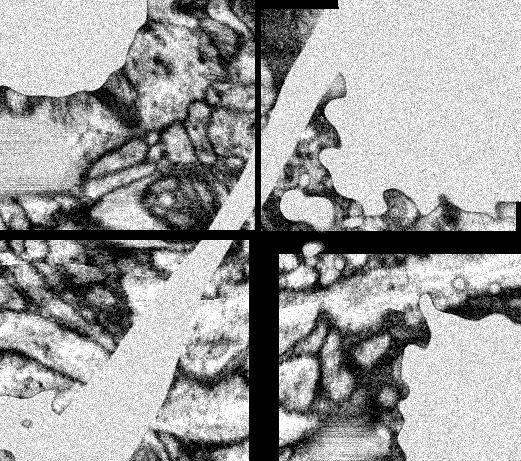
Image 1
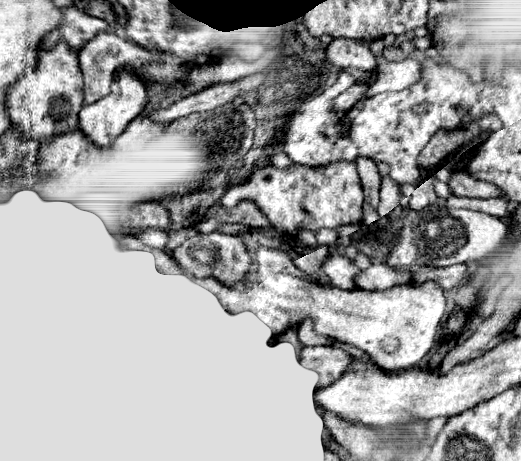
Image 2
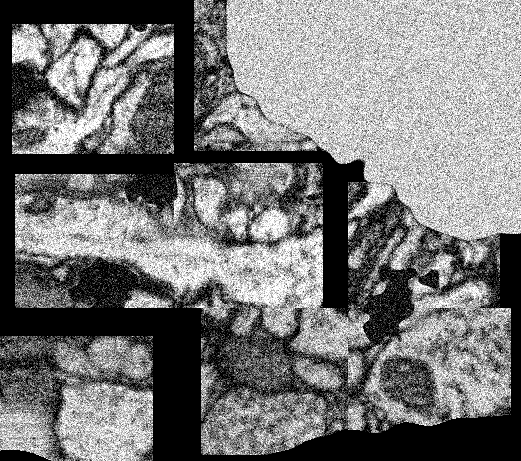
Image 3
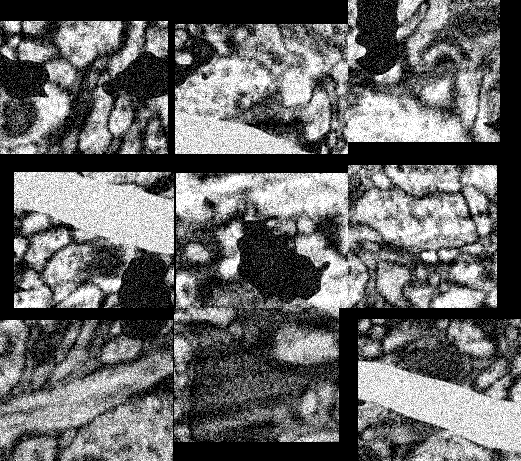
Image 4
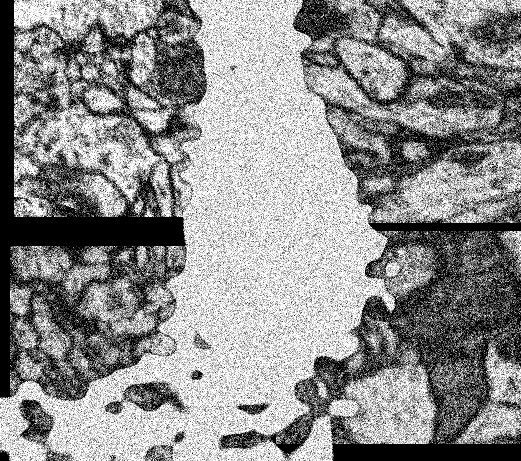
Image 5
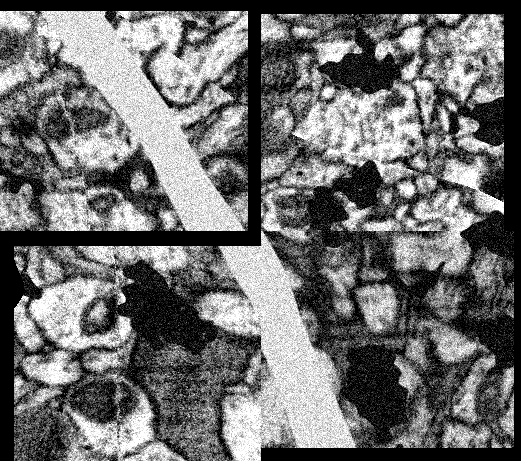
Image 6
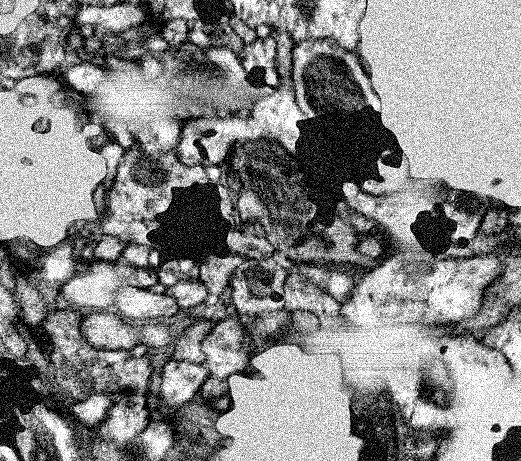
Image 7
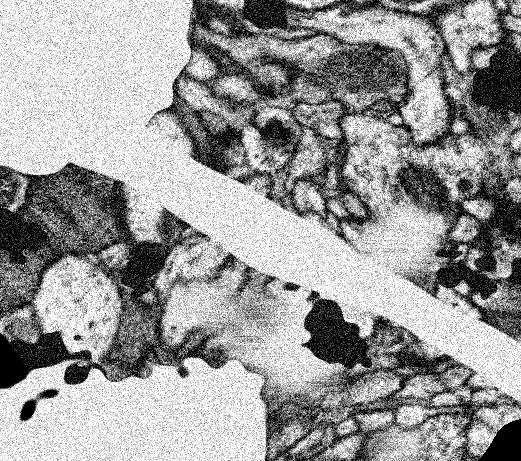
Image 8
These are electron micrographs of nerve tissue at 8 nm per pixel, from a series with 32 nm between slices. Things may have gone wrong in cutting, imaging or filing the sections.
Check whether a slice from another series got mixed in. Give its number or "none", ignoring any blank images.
none

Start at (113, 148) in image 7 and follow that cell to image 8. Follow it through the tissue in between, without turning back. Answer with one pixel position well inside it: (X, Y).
(468, 228)

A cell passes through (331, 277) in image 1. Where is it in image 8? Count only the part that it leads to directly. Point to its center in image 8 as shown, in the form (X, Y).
(307, 195)

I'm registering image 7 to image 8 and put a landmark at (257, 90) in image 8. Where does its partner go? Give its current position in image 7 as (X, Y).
(303, 267)

